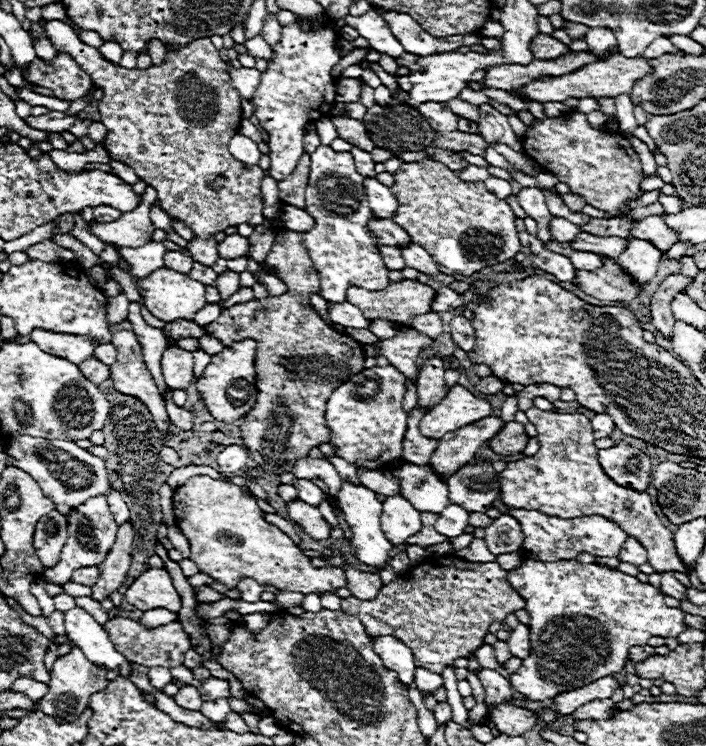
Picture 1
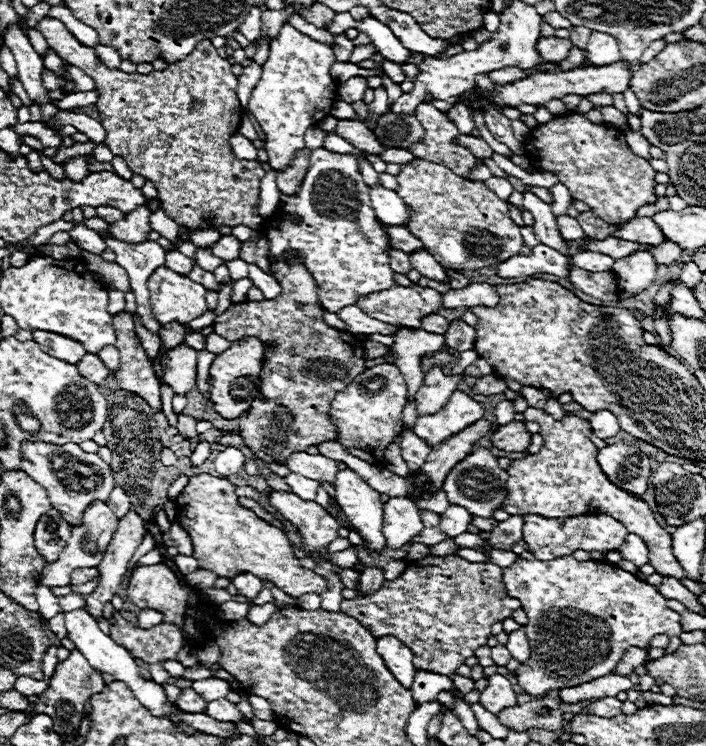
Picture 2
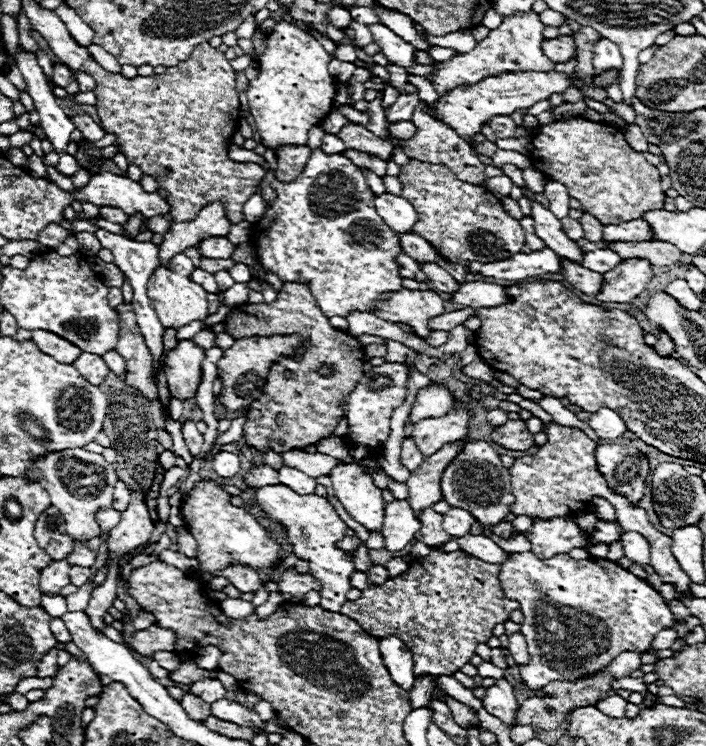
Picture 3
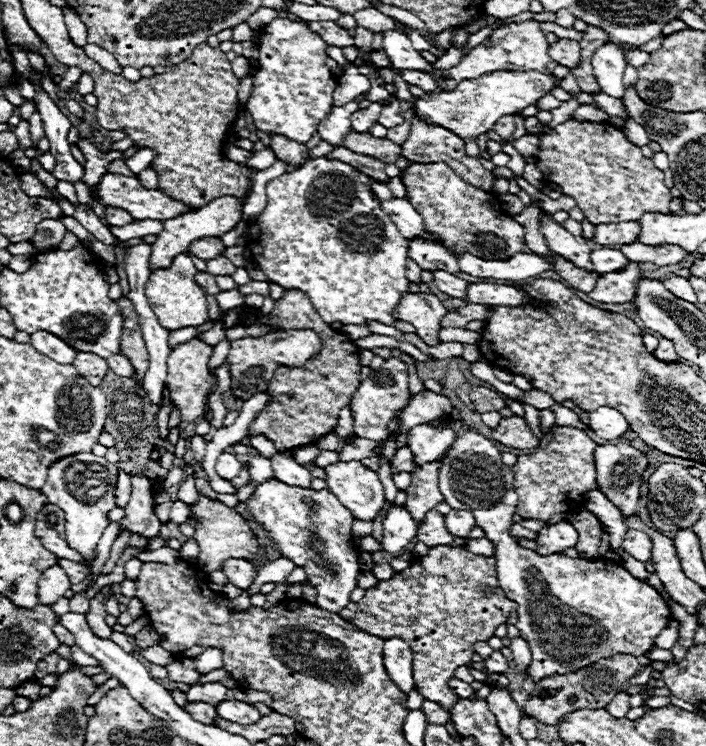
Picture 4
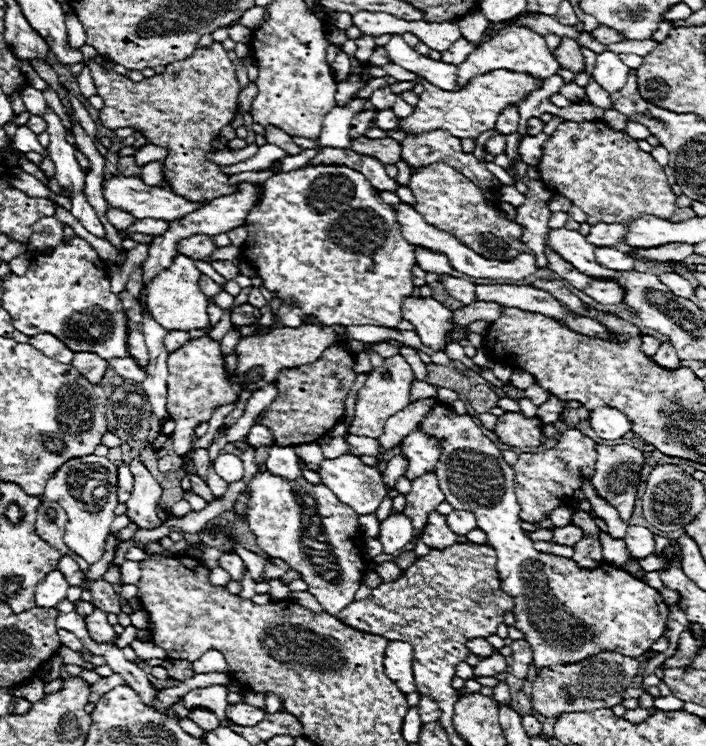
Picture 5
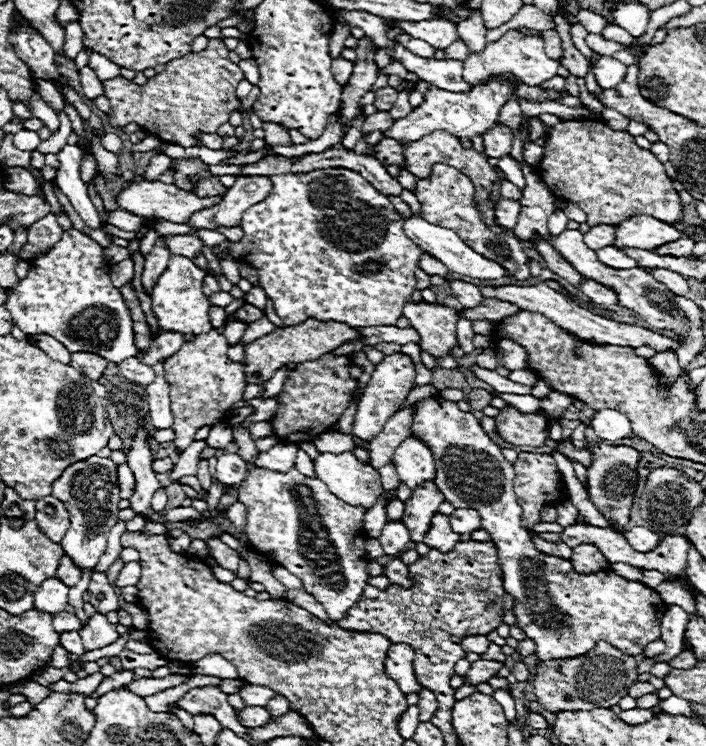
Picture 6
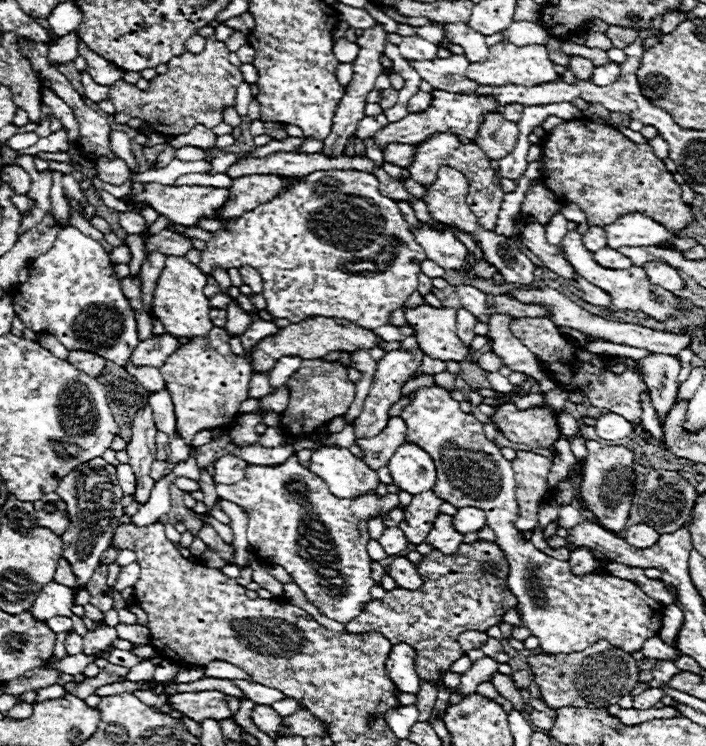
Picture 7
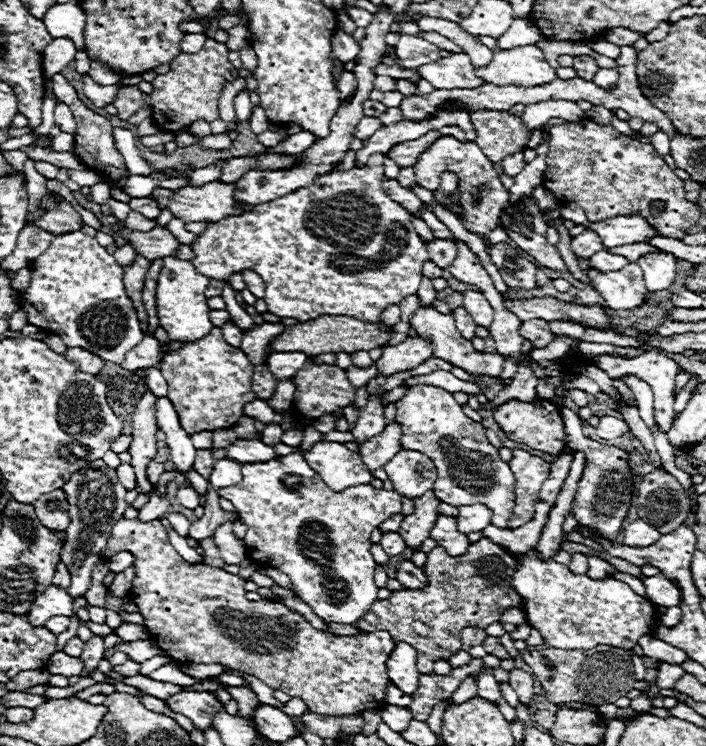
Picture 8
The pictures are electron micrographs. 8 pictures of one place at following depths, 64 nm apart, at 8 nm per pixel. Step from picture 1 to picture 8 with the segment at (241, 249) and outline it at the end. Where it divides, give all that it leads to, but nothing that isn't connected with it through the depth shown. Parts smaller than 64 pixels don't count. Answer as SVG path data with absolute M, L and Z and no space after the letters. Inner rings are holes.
M122 226L120 234L140 256L148 260L172 256L176 246L180 244L176 236L172 236L166 228L154 228L148 234L140 234L136 230L126 230L126 226Z

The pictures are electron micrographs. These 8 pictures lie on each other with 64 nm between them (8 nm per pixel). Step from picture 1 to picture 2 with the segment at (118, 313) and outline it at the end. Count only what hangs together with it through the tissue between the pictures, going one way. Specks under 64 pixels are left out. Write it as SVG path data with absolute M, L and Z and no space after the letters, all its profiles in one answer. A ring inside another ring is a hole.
M112 290L112 292L110 292L110 302L108 302L108 310L110 310L110 314L116 314L116 312L124 310L124 304L126 304L126 300L124 300L124 292L120 292L120 290Z

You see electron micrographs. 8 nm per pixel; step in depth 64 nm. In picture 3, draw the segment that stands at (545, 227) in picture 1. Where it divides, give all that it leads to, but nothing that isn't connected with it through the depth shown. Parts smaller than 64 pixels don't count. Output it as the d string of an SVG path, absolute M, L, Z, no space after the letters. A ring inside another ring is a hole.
M532 200L532 216L534 216L534 228L536 234L544 240L544 244L554 250L560 258L568 258L572 262L582 262L582 248L576 240L570 240L566 232L562 230L560 220L544 206Z

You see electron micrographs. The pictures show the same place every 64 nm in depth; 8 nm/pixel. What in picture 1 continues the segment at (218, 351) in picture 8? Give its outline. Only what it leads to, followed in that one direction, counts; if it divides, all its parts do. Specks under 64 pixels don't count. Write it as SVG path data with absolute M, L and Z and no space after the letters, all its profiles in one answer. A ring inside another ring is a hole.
M168 346L162 356L162 374L172 390L186 390L194 382L194 356L188 350Z

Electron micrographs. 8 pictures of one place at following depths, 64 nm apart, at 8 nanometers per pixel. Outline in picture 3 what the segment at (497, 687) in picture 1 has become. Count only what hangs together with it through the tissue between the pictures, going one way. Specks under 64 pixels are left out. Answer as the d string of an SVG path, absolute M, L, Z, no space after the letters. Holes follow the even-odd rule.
M496 680L494 686L486 688L486 696L482 698L482 704L492 716L500 718L504 726L508 728L516 726L514 718L518 712L518 702L514 698L514 688L508 680Z

